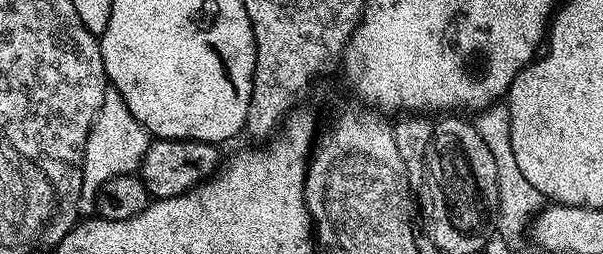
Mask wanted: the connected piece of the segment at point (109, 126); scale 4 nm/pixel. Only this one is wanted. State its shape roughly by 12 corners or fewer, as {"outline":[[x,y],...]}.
{"outline":[[117,90],[88,132],[78,212],[142,165],[152,136]]}

